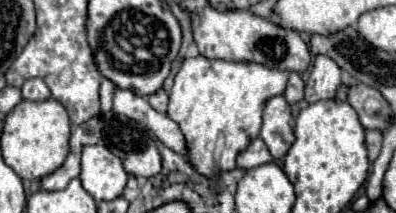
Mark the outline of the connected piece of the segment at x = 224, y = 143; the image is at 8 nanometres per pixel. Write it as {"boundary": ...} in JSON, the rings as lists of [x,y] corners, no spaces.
{"boundary":[[[205,56],[185,58],[169,94],[167,114],[171,120],[179,124],[189,146],[189,162],[195,166],[195,170],[203,170],[203,174],[217,174],[221,170],[233,170],[235,154],[239,154],[239,150],[243,150],[247,142],[259,136],[265,102],[285,92],[287,78],[289,78],[289,72],[273,70],[257,62],[227,62],[227,60],[211,60]]]}

